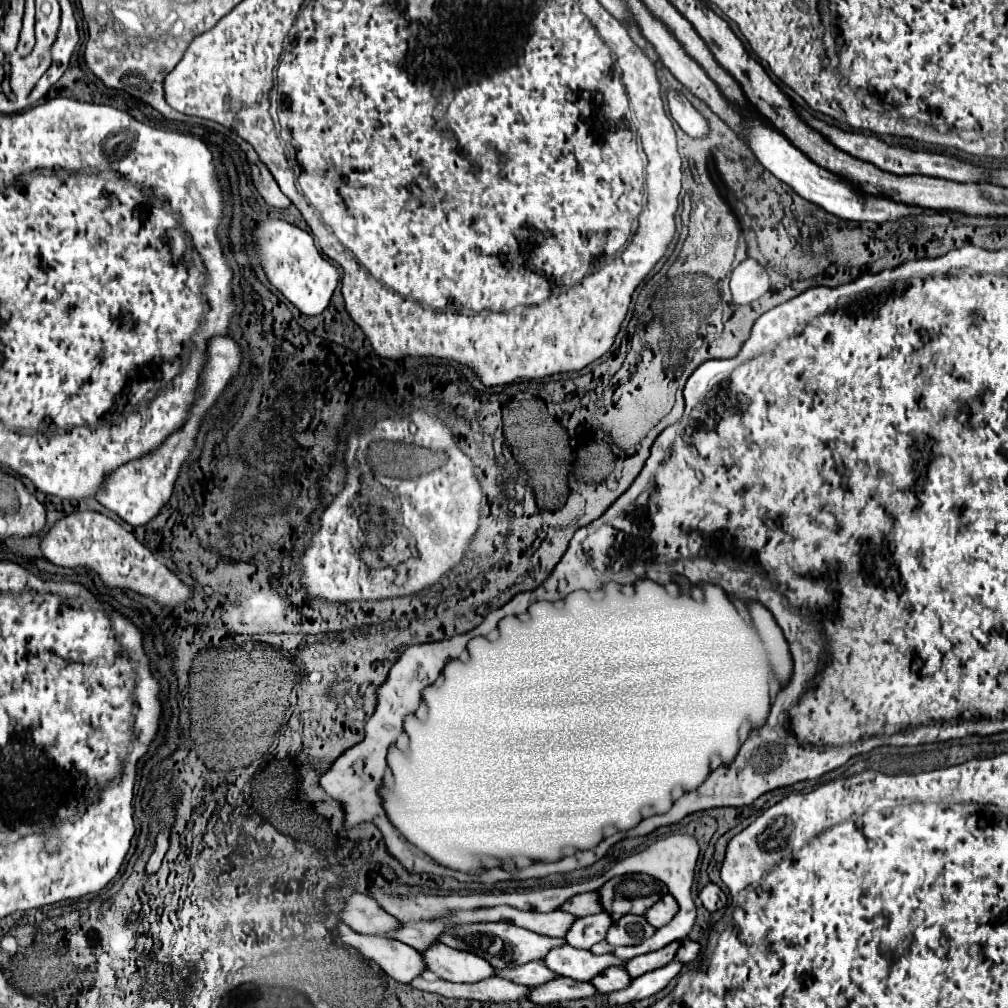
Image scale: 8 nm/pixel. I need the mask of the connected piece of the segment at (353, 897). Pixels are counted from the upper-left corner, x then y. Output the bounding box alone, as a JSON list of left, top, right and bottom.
[340,892,398,936]

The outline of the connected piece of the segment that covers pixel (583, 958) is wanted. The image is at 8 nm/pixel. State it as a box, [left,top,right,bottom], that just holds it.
[542,944,624,982]

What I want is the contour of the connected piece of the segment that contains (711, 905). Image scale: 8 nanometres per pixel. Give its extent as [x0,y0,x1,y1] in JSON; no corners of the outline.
[700,884,726,912]

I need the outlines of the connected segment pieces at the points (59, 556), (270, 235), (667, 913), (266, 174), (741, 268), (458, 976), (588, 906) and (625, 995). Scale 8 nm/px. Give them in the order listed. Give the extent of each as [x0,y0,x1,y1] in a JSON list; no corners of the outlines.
[[40,512,194,608],[254,220,340,316],[644,894,678,928],[248,146,290,208],[730,258,770,304],[420,942,492,982],[560,892,600,916],[592,962,682,1004]]

